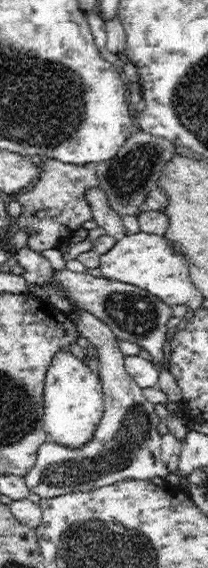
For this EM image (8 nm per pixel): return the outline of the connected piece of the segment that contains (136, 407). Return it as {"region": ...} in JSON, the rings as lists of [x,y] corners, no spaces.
{"region":[[[69,300],[69,302],[72,304],[72,311],[78,311],[80,315],[77,319],[70,318],[71,321],[73,321],[73,324],[75,325],[75,328],[78,329],[79,334],[87,340],[89,340],[90,344],[98,350],[98,360],[100,362],[100,369],[98,372],[99,378],[102,382],[102,391],[103,391],[103,398],[104,398],[104,413],[103,418],[99,420],[99,424],[97,424],[96,433],[94,434],[93,440],[89,441],[87,445],[83,446],[81,449],[71,449],[66,448],[65,445],[59,445],[57,442],[53,440],[47,440],[44,442],[43,445],[40,446],[37,453],[37,460],[35,461],[35,464],[33,465],[33,468],[28,472],[27,475],[24,476],[24,481],[26,482],[26,485],[29,487],[29,490],[33,494],[38,494],[40,498],[55,498],[56,496],[61,496],[64,494],[71,494],[73,492],[77,491],[91,491],[95,487],[101,487],[105,486],[109,483],[115,483],[119,479],[151,479],[155,477],[161,477],[161,476],[167,476],[170,472],[167,466],[165,466],[165,463],[162,461],[162,454],[160,449],[160,442],[161,442],[161,433],[157,431],[157,426],[161,424],[163,421],[159,416],[155,413],[155,405],[156,402],[153,402],[152,400],[147,400],[147,398],[141,393],[141,387],[131,378],[131,375],[126,371],[125,365],[124,365],[124,358],[126,357],[121,353],[119,350],[119,343],[117,342],[117,337],[112,333],[112,330],[105,324],[102,320],[99,320],[94,314],[91,314],[90,312],[87,312],[82,308],[81,306],[78,306],[78,304],[74,304],[72,300]]]}

